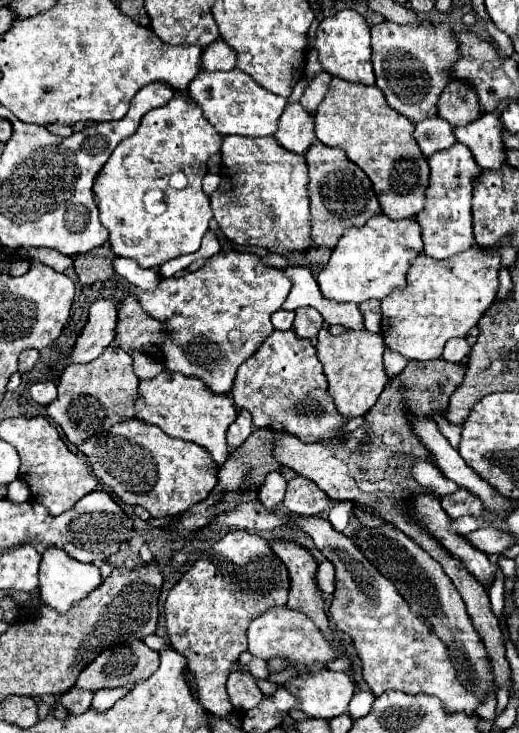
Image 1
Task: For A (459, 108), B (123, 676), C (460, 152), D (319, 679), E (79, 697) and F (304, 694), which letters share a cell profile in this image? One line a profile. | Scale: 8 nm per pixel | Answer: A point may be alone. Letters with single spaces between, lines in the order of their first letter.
A
B
C
D F
E

